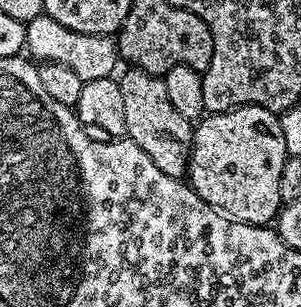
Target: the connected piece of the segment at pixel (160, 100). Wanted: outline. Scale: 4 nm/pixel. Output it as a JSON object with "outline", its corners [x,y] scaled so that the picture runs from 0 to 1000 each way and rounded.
{"outline":[[[442,225],[439,241],[395,244],[405,287],[405,352],[419,375],[422,459],[458,469],[485,508],[551,573],[598,586],[615,577],[621,550],[618,505],[638,469],[641,401],[605,378],[565,339],[551,313],[545,270],[515,241],[478,241]]]}

